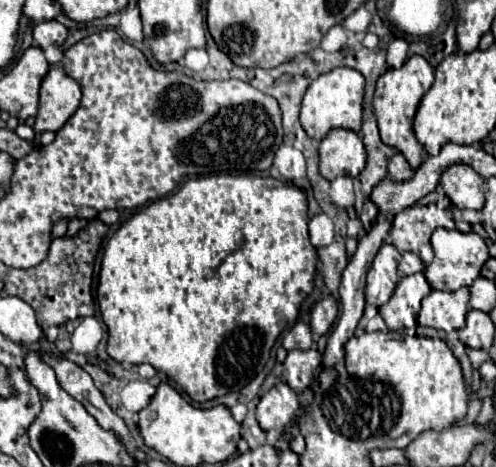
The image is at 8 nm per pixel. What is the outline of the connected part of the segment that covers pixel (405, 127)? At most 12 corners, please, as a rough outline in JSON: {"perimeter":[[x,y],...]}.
{"perimeter":[[422,56],[376,82],[374,116],[384,144],[420,166],[412,122],[434,68]]}

